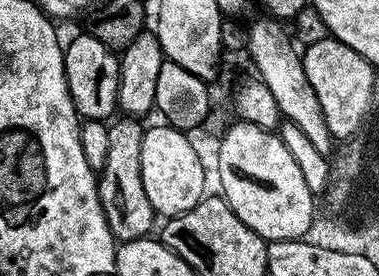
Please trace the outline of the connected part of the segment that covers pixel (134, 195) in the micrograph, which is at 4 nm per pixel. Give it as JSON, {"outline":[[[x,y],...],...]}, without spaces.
{"outline":[[[134,118],[121,119],[115,119],[109,125],[108,162],[104,162],[98,176],[98,193],[115,241],[125,242],[149,237],[153,233],[150,231],[154,228],[156,213],[152,202],[148,202],[148,194],[144,194],[144,182],[140,174],[143,125],[138,125],[141,123]]]}

